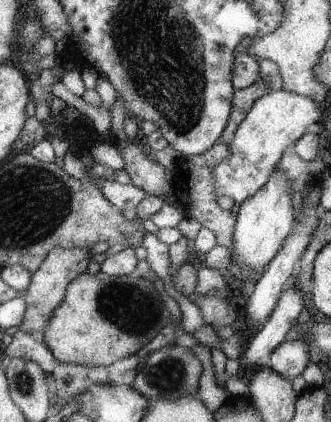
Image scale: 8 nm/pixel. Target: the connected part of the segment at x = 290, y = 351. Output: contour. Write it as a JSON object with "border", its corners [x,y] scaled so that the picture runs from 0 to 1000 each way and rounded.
{"border":[[[858,808],[846,813],[822,836],[816,836],[816,855],[810,855],[816,874],[858,893],[858,898],[888,898],[900,889],[912,889],[912,879],[937,865],[931,846],[924,846],[924,813],[918,808]]]}

